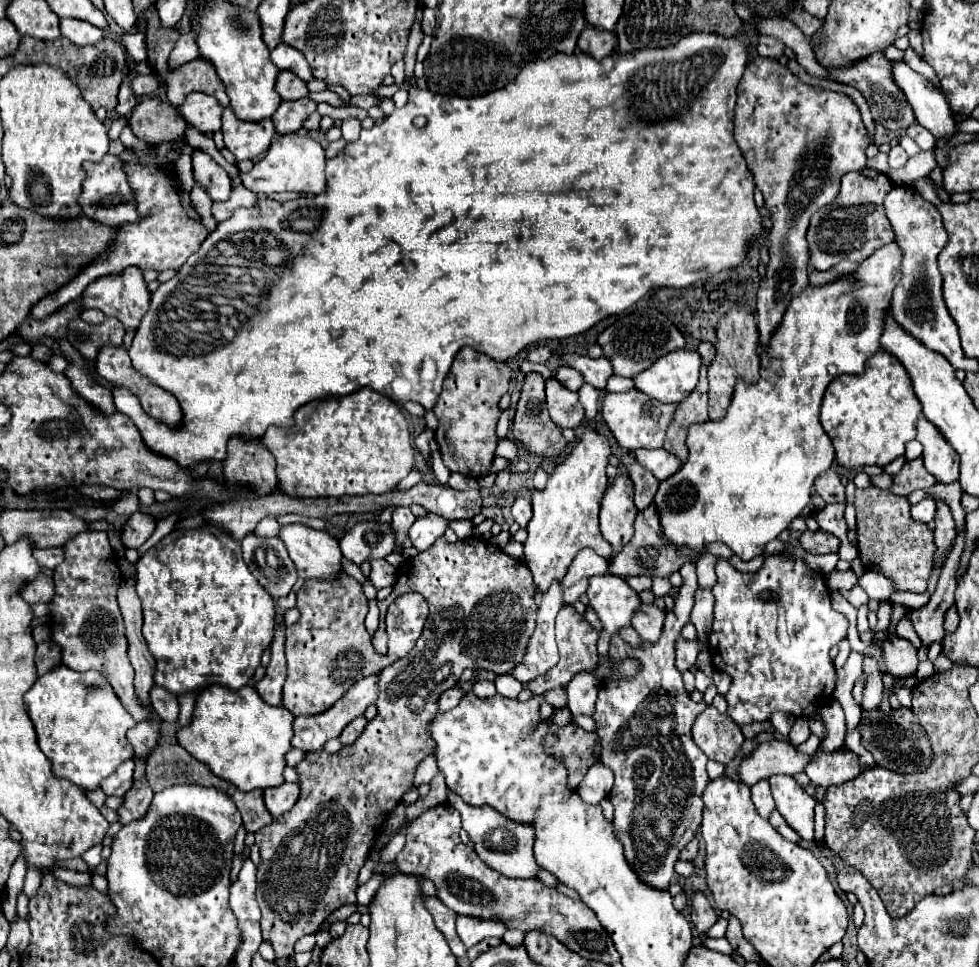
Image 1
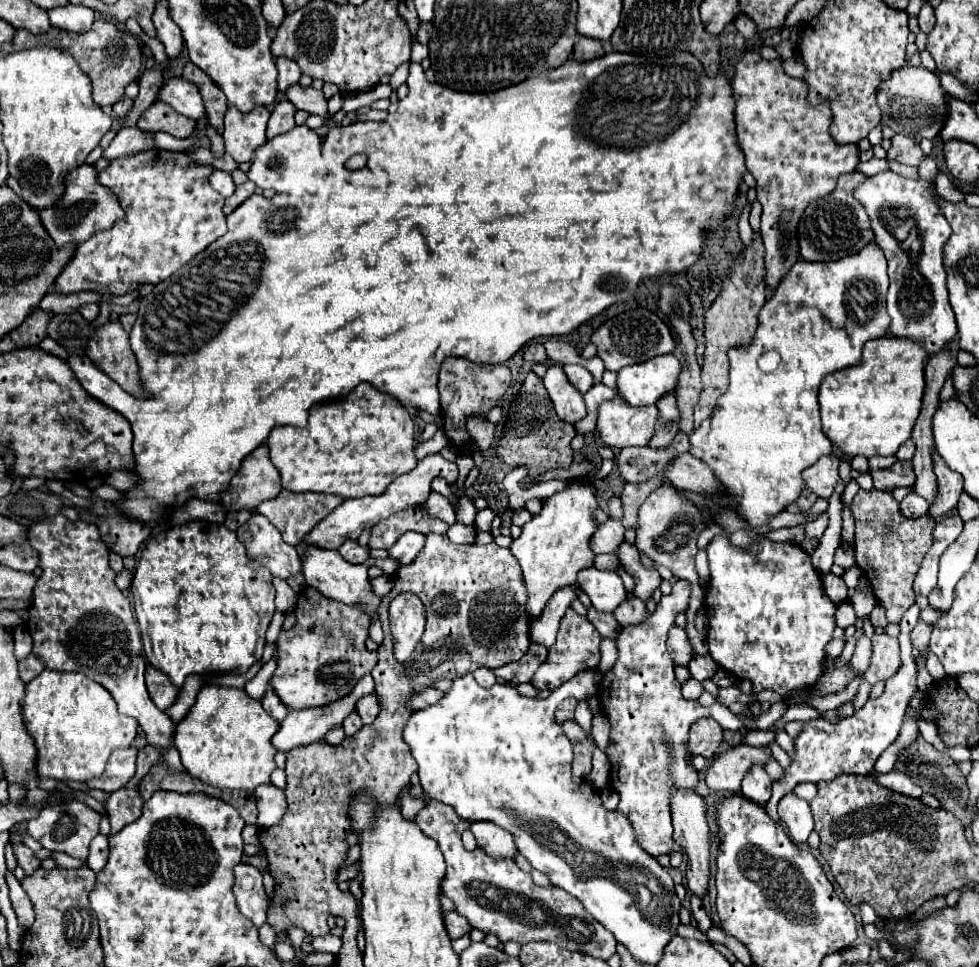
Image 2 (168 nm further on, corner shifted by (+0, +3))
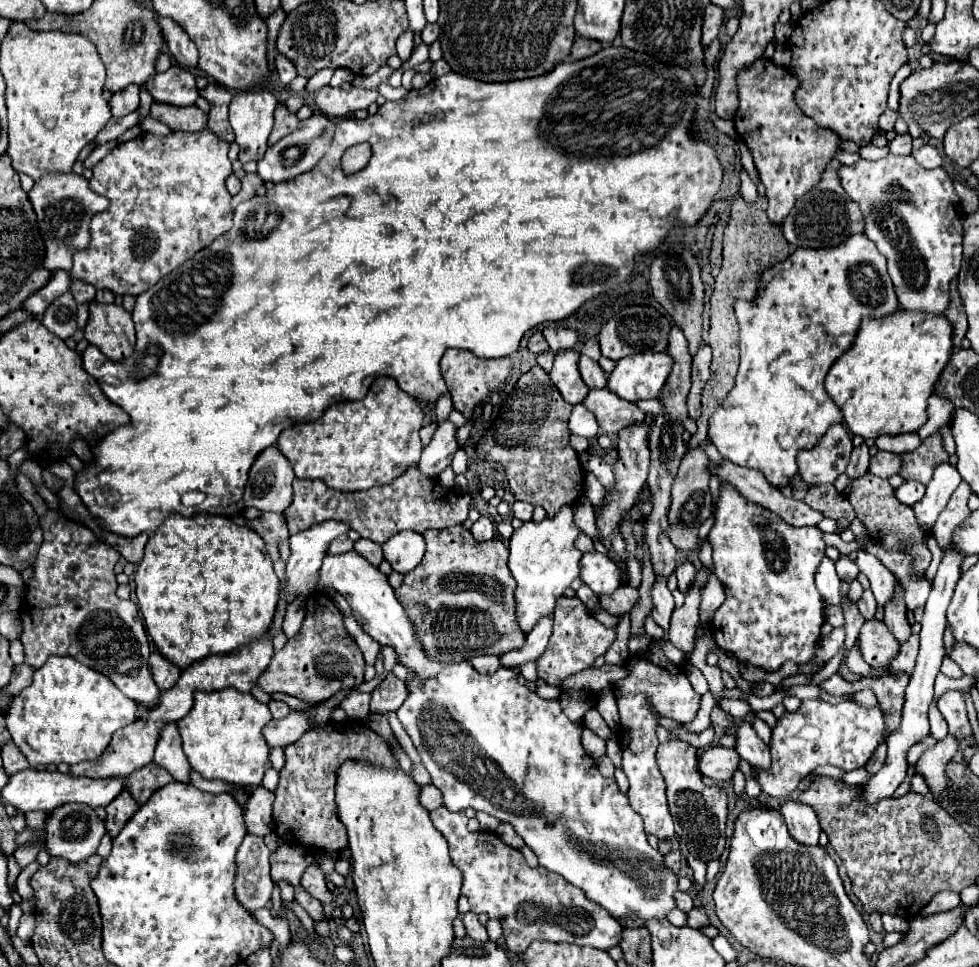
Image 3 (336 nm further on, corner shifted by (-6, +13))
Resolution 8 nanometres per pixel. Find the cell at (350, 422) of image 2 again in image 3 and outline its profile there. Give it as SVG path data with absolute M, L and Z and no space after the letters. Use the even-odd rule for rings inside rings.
M381 376L363 400L333 404L319 420L283 430L277 446L291 462L297 478L323 480L329 488L357 492L391 484L407 466L419 462L421 426L423 410L417 400L407 396L393 378Z

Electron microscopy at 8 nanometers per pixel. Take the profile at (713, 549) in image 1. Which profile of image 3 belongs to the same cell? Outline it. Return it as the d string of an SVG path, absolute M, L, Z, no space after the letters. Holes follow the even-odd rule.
M699 570L695 586L685 594L685 602L681 608L673 610L671 616L671 628L669 628L669 642L677 646L681 652L689 654L693 650L695 632L699 626L699 586L707 576L707 570Z

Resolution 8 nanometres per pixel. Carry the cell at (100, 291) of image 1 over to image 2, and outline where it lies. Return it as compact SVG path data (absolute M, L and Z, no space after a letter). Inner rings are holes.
M89 290L87 292L75 292L75 294L69 294L69 296L49 292L41 300L41 308L51 310L55 314L61 314L61 312L73 312L73 310L77 310L79 306L83 306L87 302L101 302L101 294L89 292Z

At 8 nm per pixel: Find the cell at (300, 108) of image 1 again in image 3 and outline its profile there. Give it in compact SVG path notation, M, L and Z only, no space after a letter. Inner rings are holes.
M279 104L275 108L275 126L273 126L273 132L269 136L269 146L277 144L283 136L293 132L297 128L297 124L299 124L299 118L293 112L289 112L283 104Z

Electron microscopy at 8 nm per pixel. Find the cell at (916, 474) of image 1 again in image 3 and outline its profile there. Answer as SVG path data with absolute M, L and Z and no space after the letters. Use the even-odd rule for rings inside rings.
M879 450L875 456L871 456L871 464L869 464L871 474L875 474L879 478L889 478L893 474L899 474L899 470L901 470L899 454Z

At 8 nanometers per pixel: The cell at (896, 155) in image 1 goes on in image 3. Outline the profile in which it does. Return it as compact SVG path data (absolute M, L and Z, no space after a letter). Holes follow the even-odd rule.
M925 144L921 150L915 150L913 156L927 170L933 170L933 168L939 168L941 166L941 154L937 152L937 148L933 148L929 144Z

